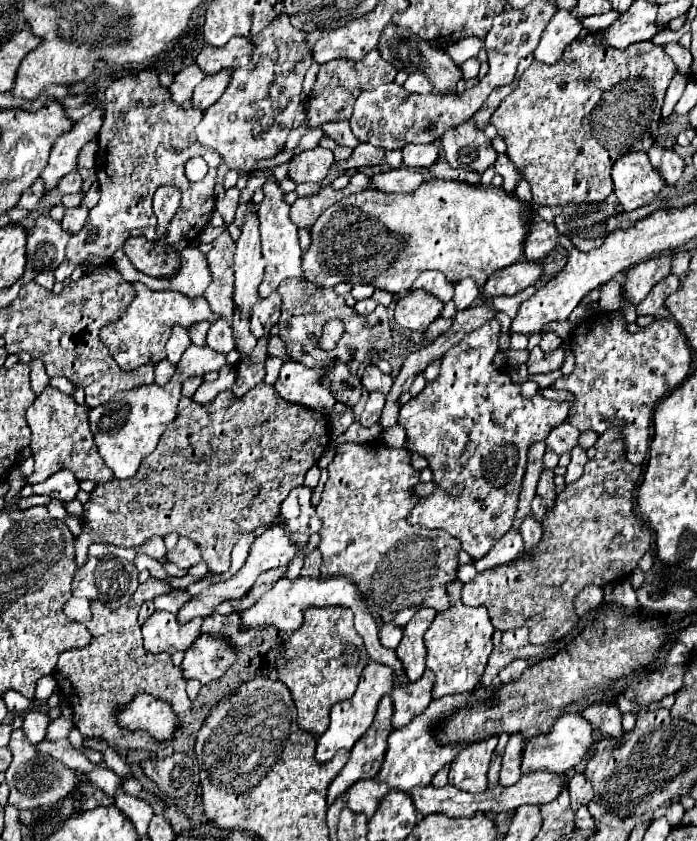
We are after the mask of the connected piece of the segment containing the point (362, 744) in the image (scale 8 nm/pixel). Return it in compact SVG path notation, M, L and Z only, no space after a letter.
M384 696L378 704L376 718L368 732L354 744L350 760L340 770L340 774L332 780L328 788L328 802L334 802L342 792L346 792L354 782L358 780L370 780L376 778L384 754L386 754L386 740L392 732L392 700L390 696Z

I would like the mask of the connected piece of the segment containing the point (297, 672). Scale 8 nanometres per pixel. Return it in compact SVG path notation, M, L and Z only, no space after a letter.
M310 606L304 610L304 624L296 632L284 636L274 662L278 680L290 688L290 694L296 702L298 724L302 730L316 736L326 732L330 708L334 702L346 700L354 694L366 662L370 662L370 658L362 636L354 630L354 618L348 608Z

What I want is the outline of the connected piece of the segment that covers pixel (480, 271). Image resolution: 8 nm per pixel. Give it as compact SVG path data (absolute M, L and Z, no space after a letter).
M426 180L422 182L418 188L414 188L412 192L406 194L386 194L382 190L370 190L364 188L356 194L350 194L346 198L342 198L340 202L336 202L334 206L330 206L318 220L316 224L310 228L310 236L312 236L312 244L308 248L308 252L302 256L302 274L306 280L318 284L318 286L326 286L332 288L340 282L352 282L352 284L372 284L376 288L388 290L392 294L404 294L410 290L410 286L414 284L414 280L424 272L424 270L440 270L448 282L456 284L464 278L472 278L480 288L486 284L486 280L490 278L490 274L514 264L522 254L522 246L524 246L524 238L526 238L526 230L528 230L528 214L530 214L530 206L522 200L518 200L514 194L506 194L502 188L480 188L480 186L472 186L468 182L458 182L458 180Z

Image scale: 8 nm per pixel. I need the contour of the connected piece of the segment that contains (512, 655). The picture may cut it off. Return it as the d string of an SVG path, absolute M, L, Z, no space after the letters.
M512 630L502 634L500 646L496 646L490 654L490 660L486 664L486 670L480 678L482 686L490 686L492 680L498 676L498 672L516 658L544 658L546 654L552 654L552 648L558 648L558 642L550 642L546 646L530 646L528 644L528 632L524 630Z

